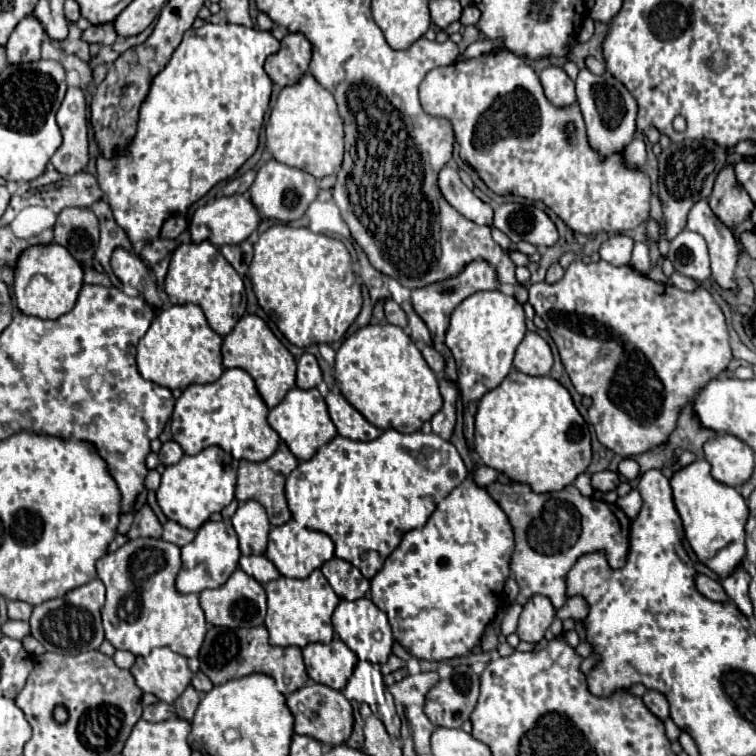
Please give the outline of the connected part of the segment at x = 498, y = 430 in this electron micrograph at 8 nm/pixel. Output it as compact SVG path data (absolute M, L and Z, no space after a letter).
M516 369L480 399L474 449L486 467L508 475L516 483L526 483L534 493L562 491L592 461L590 431L570 393L548 375L530 377Z

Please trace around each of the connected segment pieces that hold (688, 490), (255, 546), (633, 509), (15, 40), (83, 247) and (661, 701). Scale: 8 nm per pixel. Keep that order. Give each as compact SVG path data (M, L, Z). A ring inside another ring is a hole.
M696 459L694 463L676 471L670 479L674 491L674 503L684 519L684 533L690 541L692 549L696 551L698 559L710 567L720 577L730 575L736 565L744 559L744 525L746 525L746 501L736 489L718 483L710 475L710 463L704 459Z
M258 501L240 503L238 511L232 517L232 525L240 539L242 555L262 555L266 551L270 523L266 509Z
M632 489L632 491L624 496L619 497L616 505L630 518L634 519L641 507L642 507L642 498L637 489Z
M34 15L22 19L16 25L16 29L10 35L8 45L6 45L6 61L8 61L8 65L38 61L40 59L42 37L44 37L44 29L42 29L40 21Z
M68 207L62 209L56 219L54 239L58 245L66 247L74 259L84 263L84 283L110 287L108 275L98 275L92 271L92 255L98 245L98 219L90 209Z
M646 691L646 695L642 697L642 701L644 701L644 705L654 715L658 715L658 719L664 721L668 717L668 701L666 701L666 697L662 693L658 693L658 691Z

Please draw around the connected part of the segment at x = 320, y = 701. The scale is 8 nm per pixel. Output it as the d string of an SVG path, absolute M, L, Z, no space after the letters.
M308 683L306 687L288 695L286 705L288 705L290 713L294 715L294 733L296 735L306 735L306 737L320 741L322 745L332 745L332 747L344 745L352 735L352 725L354 725L352 705L340 691L334 691L320 683Z

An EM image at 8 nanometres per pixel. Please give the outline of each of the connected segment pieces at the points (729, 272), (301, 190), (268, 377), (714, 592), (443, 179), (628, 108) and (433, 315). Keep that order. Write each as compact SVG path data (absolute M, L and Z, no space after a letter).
M698 201L690 213L686 227L690 231L700 233L710 249L710 261L712 261L712 281L724 289L724 291L736 291L736 267L738 259L744 251L742 241L714 215L708 201Z
M270 159L268 163L264 163L258 169L256 179L250 187L250 201L260 211L260 215L266 219L282 221L282 223L298 221L300 217L304 217L304 213L308 211L308 207L316 199L316 195L318 195L318 183L310 173L282 165L274 159Z
M244 315L232 333L224 337L222 343L222 363L228 369L244 369L256 383L256 389L264 403L272 409L276 407L284 395L296 387L296 361L290 351L282 345L282 341L268 329L268 325L256 315Z
M702 573L696 575L696 587L698 587L698 591L700 591L702 595L706 595L706 597L712 599L712 601L722 601L722 603L728 603L728 601L730 601L730 597L726 595L726 591L724 591L724 587L720 585L720 581L710 579L710 577L702 575Z
M452 165L442 167L438 175L438 187L444 195L444 199L460 211L464 217L478 225L492 225L492 207L488 203L482 203L462 181L458 175L458 169Z
M582 69L576 79L576 97L586 123L588 143L602 157L610 157L614 153L622 153L624 147L636 137L636 115L638 105L636 99L626 91L626 87L616 81L610 73L594 75L588 69Z
M476 259L472 263L468 263L458 275L450 277L450 279L444 279L444 281L438 281L438 283L430 283L426 287L420 287L420 289L414 289L412 291L412 307L414 311L420 315L420 319L428 325L428 329L432 331L432 335L436 335L440 341L444 341L444 333L448 329L448 315L470 295L478 293L478 291L494 291L494 289L500 289L500 279L498 279L498 273L496 269L484 261L484 259Z

